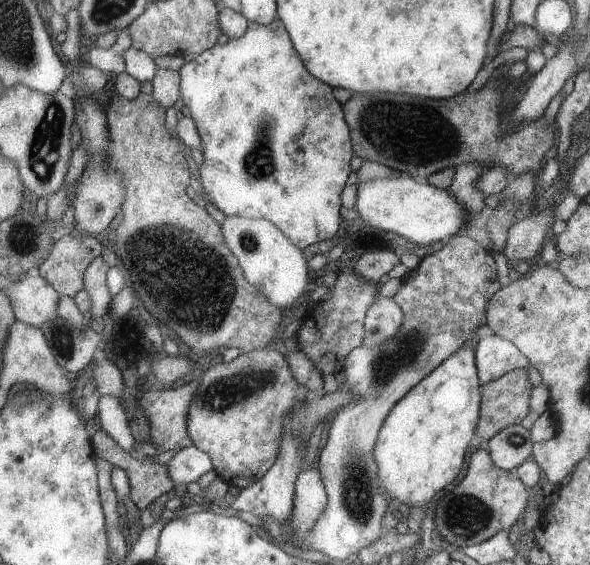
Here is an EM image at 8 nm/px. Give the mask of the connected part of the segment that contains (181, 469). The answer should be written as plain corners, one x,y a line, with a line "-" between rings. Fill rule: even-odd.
195,445
171,454
165,460
170,469
170,477
176,481
176,484
182,483
186,487
190,483
197,482
202,475
215,470
209,453

